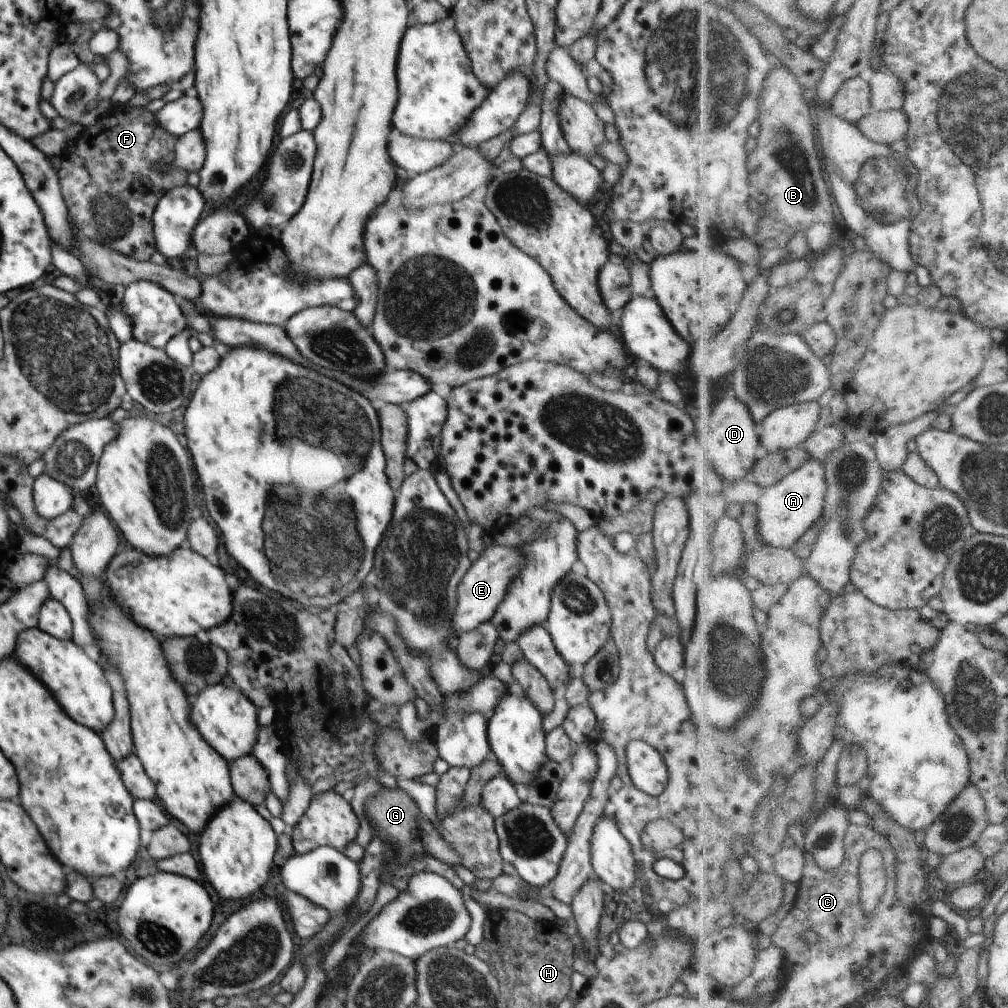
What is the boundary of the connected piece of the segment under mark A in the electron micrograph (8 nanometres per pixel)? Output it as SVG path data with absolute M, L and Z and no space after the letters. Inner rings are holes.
M816 458L764 490L758 505L765 544L794 549L818 520L823 518L829 490L826 463Z

